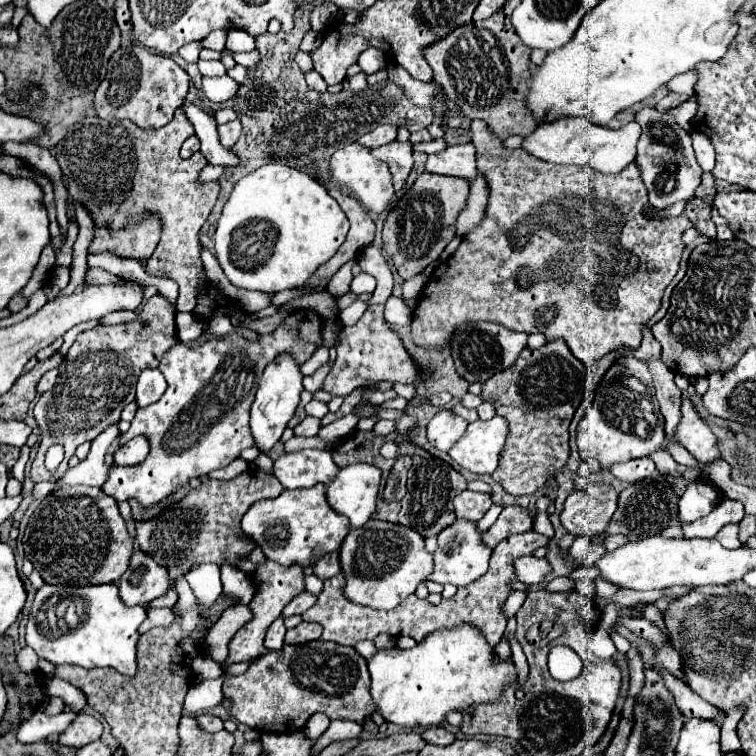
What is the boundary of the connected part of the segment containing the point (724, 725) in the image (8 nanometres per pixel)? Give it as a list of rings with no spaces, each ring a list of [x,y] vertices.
[[[731,709],[731,713],[727,713],[721,721],[721,749],[723,753],[733,753],[739,751],[739,739],[737,739],[737,723],[743,715],[743,709]]]

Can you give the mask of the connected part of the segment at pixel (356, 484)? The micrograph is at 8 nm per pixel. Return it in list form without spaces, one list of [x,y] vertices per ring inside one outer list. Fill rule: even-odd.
[[[367,463],[347,465],[327,485],[327,503],[351,521],[351,529],[359,529],[375,513],[379,481],[381,471],[377,467]]]

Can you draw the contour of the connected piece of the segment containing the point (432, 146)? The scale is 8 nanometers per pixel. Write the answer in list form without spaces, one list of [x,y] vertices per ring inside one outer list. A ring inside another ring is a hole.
[[[433,139],[433,141],[429,141],[429,143],[417,143],[417,145],[413,145],[415,151],[423,151],[423,153],[427,153],[427,155],[437,153],[437,151],[443,151],[445,147],[447,147],[445,139]]]

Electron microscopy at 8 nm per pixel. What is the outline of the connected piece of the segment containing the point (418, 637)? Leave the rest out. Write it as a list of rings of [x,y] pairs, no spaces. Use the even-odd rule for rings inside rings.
[[[527,531],[527,533],[519,533],[519,535],[511,535],[511,537],[503,539],[491,553],[489,571],[475,583],[458,588],[457,595],[453,599],[443,599],[439,605],[431,605],[425,599],[411,595],[411,597],[407,597],[407,601],[399,603],[391,611],[375,611],[375,609],[369,609],[363,605],[351,603],[343,597],[345,577],[339,573],[339,575],[325,581],[323,593],[317,597],[317,603],[303,613],[303,621],[319,623],[323,627],[321,639],[333,641],[339,645],[355,645],[361,639],[375,639],[379,633],[387,633],[387,635],[395,635],[395,637],[409,635],[419,643],[419,641],[423,641],[423,637],[431,635],[433,631],[439,631],[439,629],[459,627],[459,625],[475,625],[487,637],[487,643],[491,647],[495,647],[501,641],[503,631],[507,627],[507,619],[501,613],[501,605],[507,599],[507,595],[511,593],[509,581],[515,579],[513,561],[517,557],[531,555],[537,547],[545,547],[547,543],[549,543],[549,539],[545,535],[539,535],[537,531]]]

